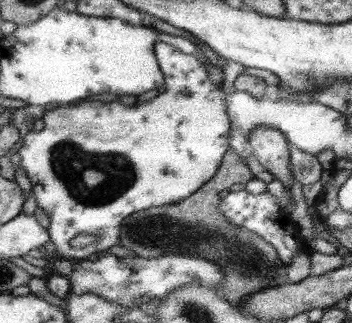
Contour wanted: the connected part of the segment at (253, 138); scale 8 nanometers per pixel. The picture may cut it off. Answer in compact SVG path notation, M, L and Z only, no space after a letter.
M259 126L251 130L247 138L251 152L261 166L270 172L273 178L281 181L284 187L291 186L294 176L289 169L290 145L287 138L279 130L269 126Z

